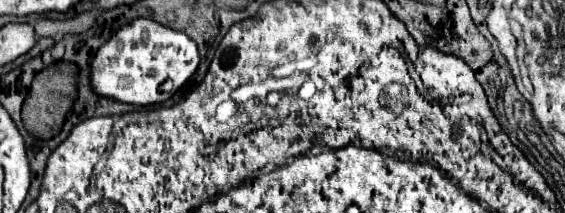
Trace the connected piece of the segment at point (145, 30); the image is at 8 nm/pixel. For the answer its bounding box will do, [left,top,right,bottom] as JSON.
[92,19,198,103]

